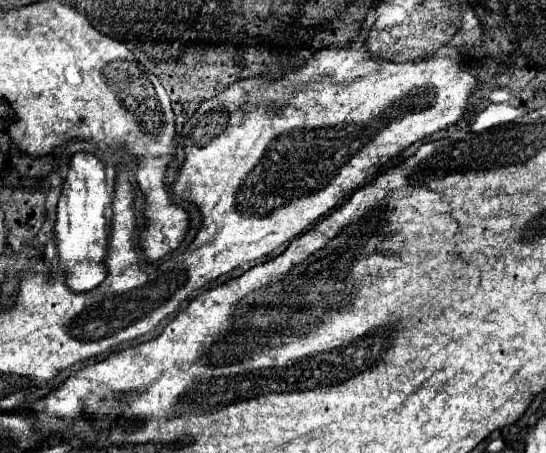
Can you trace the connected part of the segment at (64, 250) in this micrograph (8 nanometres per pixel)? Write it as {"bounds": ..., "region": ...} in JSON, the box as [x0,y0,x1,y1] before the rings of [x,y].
{"bounds":[55,151,109,293],"region":[[[89,151],[75,153],[71,157],[69,173],[63,183],[55,223],[55,237],[59,239],[59,265],[67,275],[67,285],[73,287],[75,293],[91,291],[105,279],[103,259],[107,249],[107,233],[103,211],[107,205],[107,197],[109,195],[103,161]]]}

